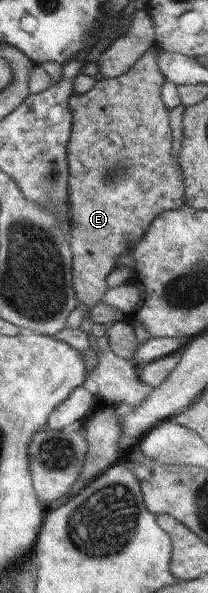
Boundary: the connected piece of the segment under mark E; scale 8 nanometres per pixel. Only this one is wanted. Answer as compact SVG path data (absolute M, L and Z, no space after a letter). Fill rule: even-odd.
M153 45L123 76L96 81L89 92L84 95L73 93L67 103L72 116L71 138L67 145L70 176L68 244L73 252L74 294L76 300L84 305L94 306L102 302L102 296L108 289L106 276L115 268L118 256L133 252L132 248L142 240L161 212L185 205L180 158L176 159L172 154L173 135L169 126L169 111L161 98L166 81L157 68L155 52ZM120 236L131 246L127 251L116 249Z

